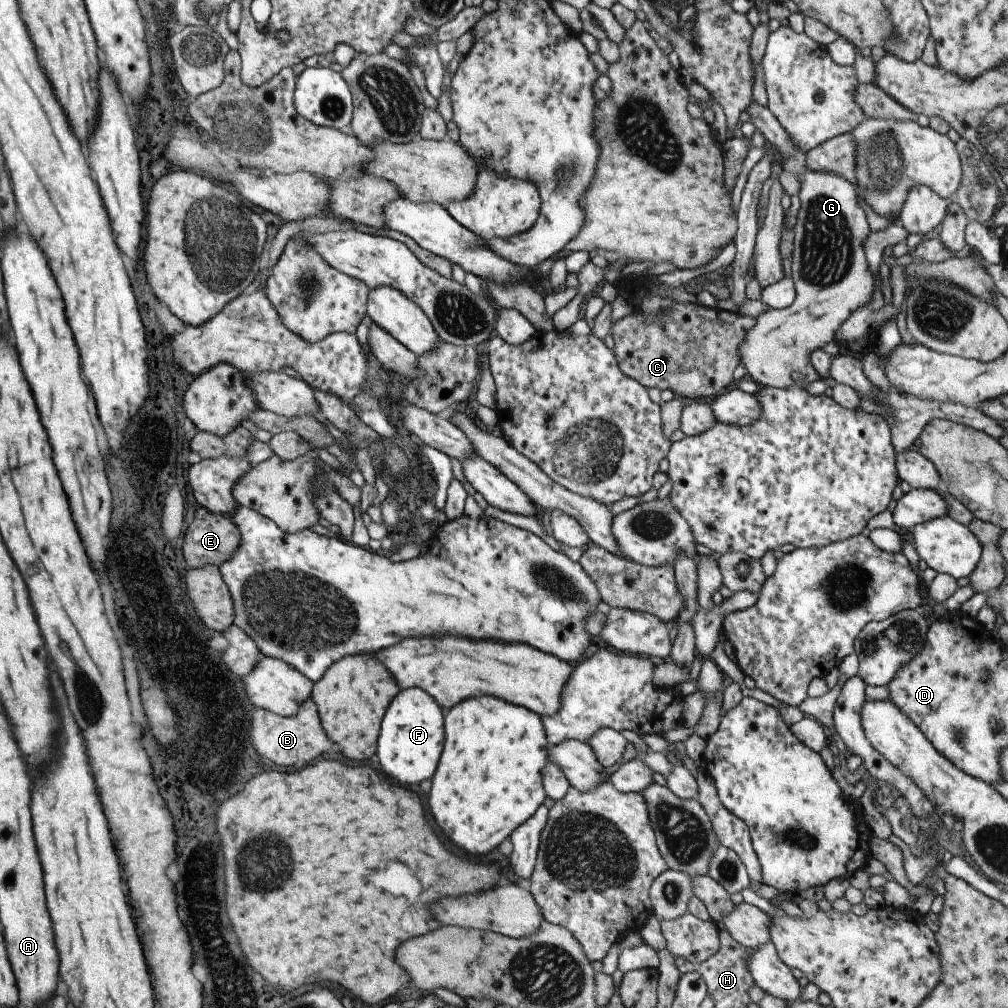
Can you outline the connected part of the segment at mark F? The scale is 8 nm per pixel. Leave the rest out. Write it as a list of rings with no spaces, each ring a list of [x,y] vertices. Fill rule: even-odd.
[[[422,688],[404,689],[394,697],[382,717],[376,758],[382,772],[398,784],[412,786],[432,778],[444,750],[444,716],[442,708]]]

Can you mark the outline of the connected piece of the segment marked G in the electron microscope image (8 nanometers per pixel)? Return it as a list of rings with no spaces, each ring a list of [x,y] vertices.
[[[808,170],[798,177],[802,184],[798,194],[802,207],[798,212],[798,222],[793,228],[794,303],[786,309],[764,310],[755,318],[754,327],[750,328],[738,348],[739,362],[752,377],[752,381],[760,387],[784,389],[793,386],[796,380],[792,378],[792,372],[804,377],[798,381],[800,386],[806,387],[812,382],[819,381],[821,377],[812,367],[809,357],[817,349],[822,349],[828,342],[834,340],[838,328],[854,310],[868,305],[874,292],[874,278],[869,272],[869,264],[863,250],[863,242],[871,231],[865,211],[859,206],[856,185],[835,173]]]

